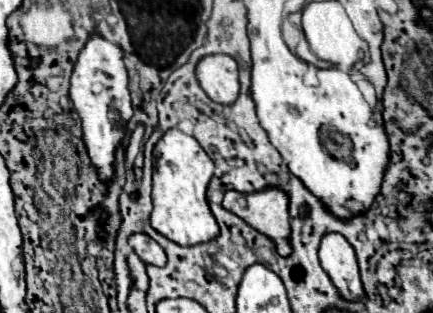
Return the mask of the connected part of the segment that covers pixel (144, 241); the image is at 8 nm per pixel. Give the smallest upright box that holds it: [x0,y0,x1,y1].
[129,234,167,266]

